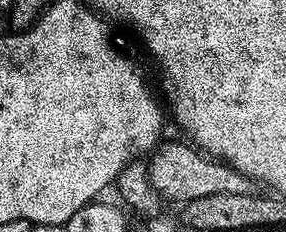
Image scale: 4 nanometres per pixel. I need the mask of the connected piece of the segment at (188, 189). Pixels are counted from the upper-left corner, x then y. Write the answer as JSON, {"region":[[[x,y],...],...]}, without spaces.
{"region":[[[162,141],[157,149],[148,155],[149,179],[162,199],[170,198],[177,204],[197,200],[212,193],[230,193],[232,195],[252,194],[255,190],[253,179],[225,165],[220,160],[206,156],[200,149],[194,148],[188,141]]]}

